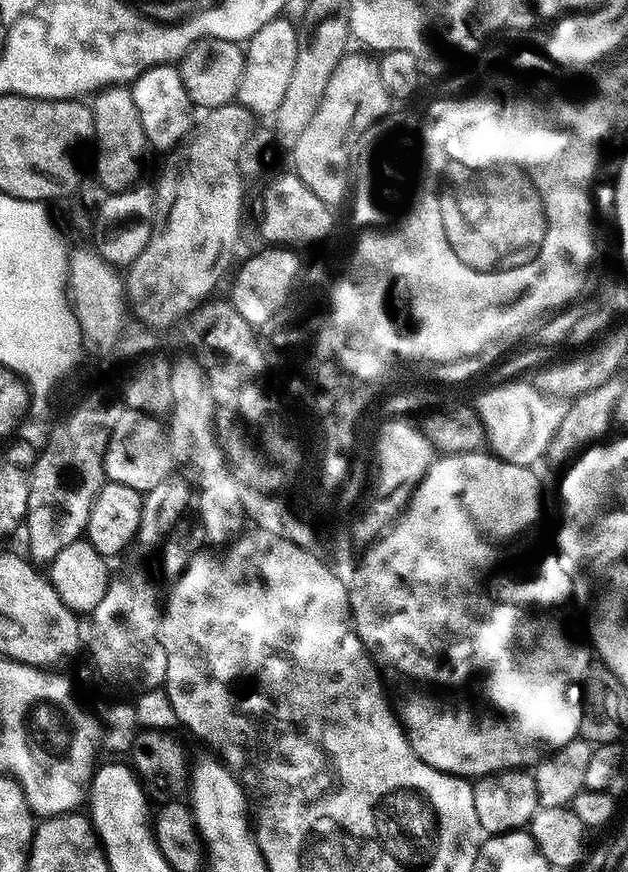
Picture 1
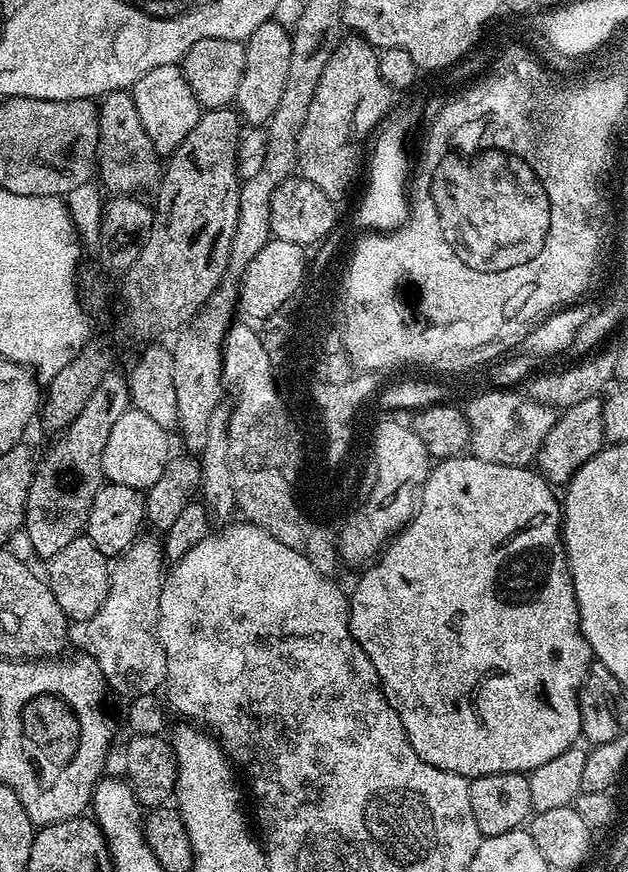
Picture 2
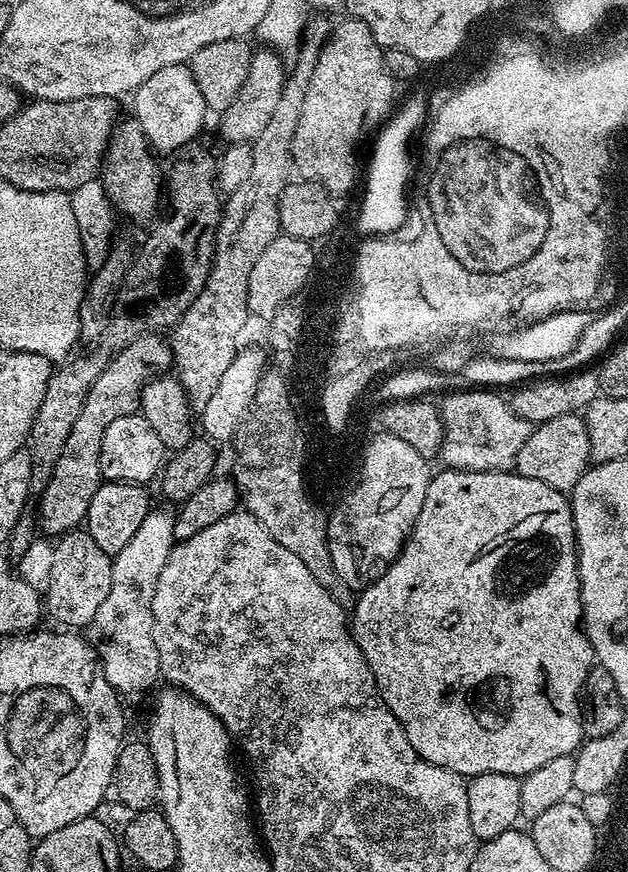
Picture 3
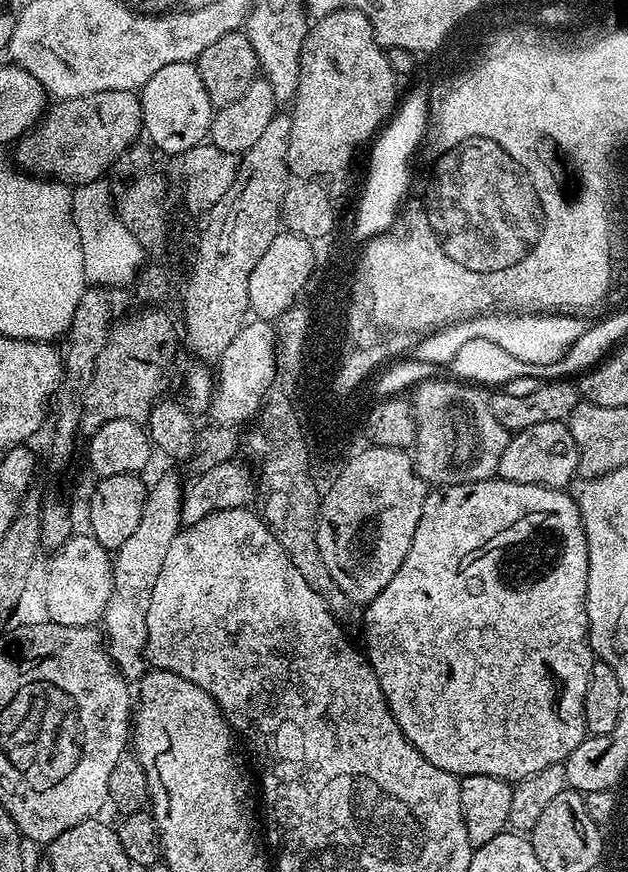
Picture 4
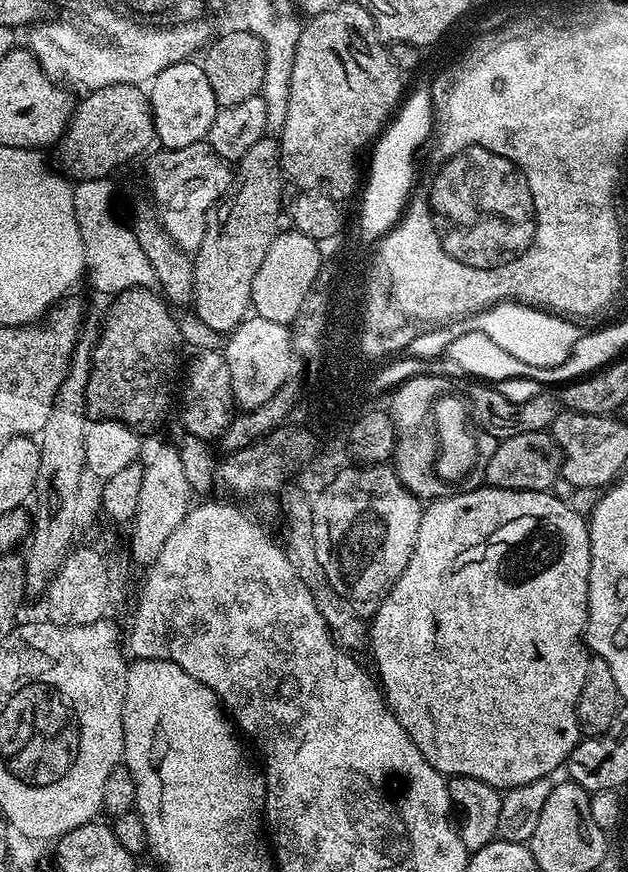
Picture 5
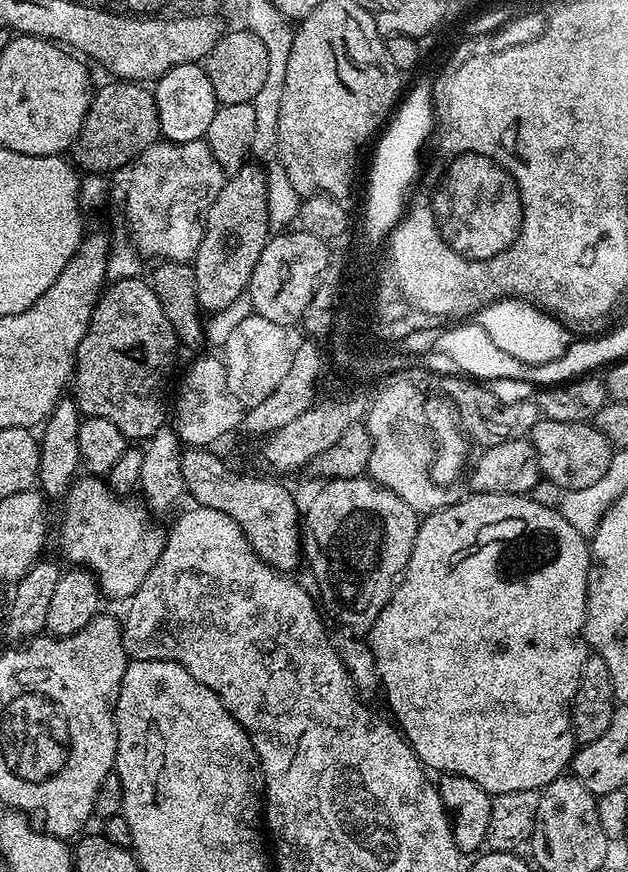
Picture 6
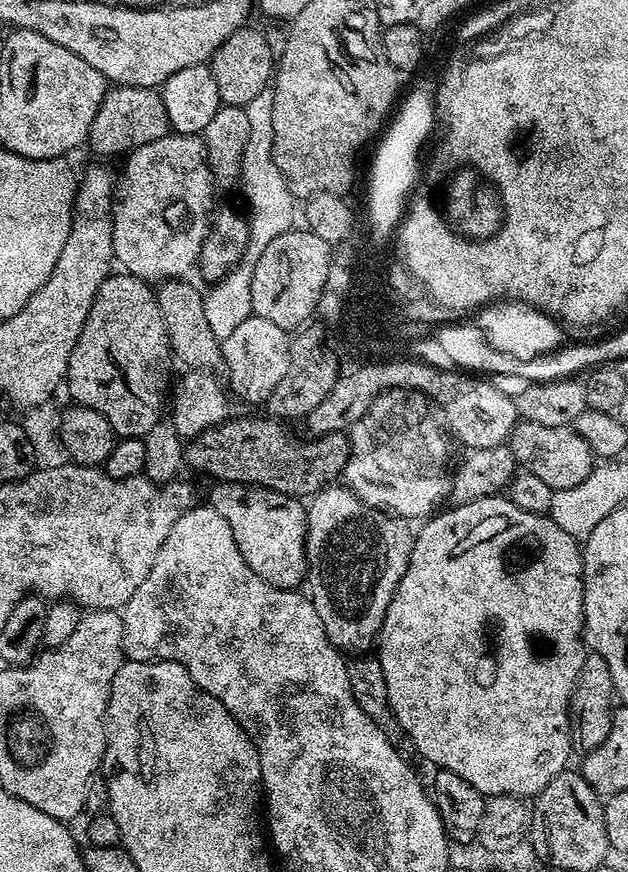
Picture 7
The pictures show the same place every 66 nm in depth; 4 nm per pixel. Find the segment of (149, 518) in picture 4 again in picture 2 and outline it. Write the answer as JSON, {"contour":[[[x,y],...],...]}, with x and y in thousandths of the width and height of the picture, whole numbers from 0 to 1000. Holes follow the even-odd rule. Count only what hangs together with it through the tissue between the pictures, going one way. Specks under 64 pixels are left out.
{"contour":[[[232,615],[221,616],[210,623],[193,639],[186,639],[174,655],[174,672],[169,690],[150,709],[135,712],[132,747],[158,761],[162,768],[167,786],[204,803],[223,797],[244,796],[263,783],[264,752],[255,735],[248,731],[250,710],[255,706],[255,683],[260,670],[261,653],[260,625]]]}

